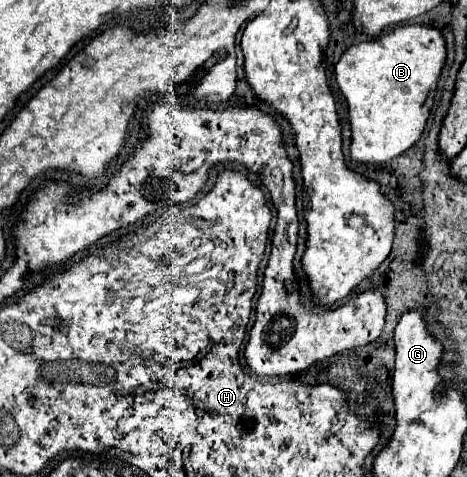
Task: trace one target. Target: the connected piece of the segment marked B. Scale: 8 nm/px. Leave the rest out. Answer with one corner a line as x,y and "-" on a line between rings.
401,25
387,35
353,45
343,53
335,65
335,79
349,105
353,161
389,161
419,141
433,107
445,59
445,37
427,25

